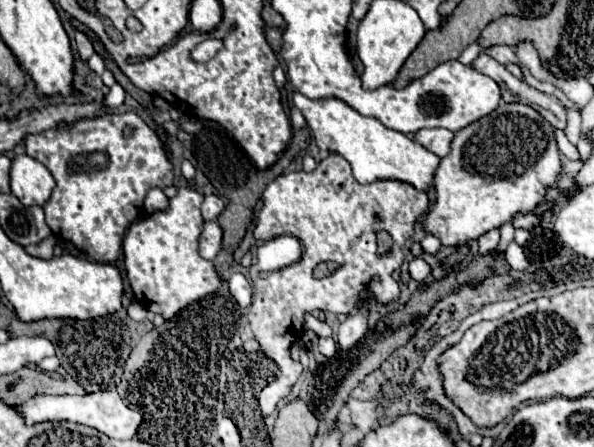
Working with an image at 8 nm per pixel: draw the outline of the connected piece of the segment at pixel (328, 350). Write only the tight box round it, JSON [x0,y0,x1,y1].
[318,337,336,357]

